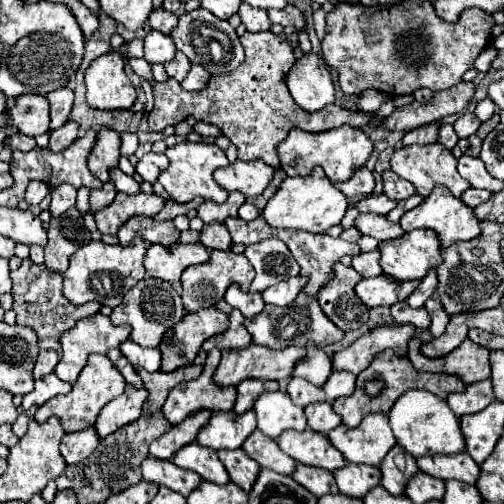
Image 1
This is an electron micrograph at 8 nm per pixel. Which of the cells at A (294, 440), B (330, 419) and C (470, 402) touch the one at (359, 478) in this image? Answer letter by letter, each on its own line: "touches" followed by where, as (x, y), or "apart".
A: touches (341, 467)
B: apart
C: apart

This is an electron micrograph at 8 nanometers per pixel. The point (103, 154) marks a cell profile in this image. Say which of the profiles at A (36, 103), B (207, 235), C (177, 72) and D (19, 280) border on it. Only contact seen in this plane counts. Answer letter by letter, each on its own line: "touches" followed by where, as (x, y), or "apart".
A: apart
B: apart
C: apart
D: apart

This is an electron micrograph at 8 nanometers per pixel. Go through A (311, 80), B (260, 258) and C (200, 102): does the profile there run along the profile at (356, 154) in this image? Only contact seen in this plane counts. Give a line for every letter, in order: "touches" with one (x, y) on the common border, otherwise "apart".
A: apart
B: apart
C: touches (311, 132)

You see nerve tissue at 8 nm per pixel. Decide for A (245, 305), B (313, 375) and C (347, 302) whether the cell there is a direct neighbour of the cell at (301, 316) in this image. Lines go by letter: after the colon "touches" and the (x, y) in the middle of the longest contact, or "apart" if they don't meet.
A: touches (257, 313)
B: touches (314, 343)
C: touches (327, 317)

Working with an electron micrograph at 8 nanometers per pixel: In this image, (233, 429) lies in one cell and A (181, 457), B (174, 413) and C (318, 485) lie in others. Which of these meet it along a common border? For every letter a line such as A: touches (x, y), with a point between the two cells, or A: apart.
A: touches (206, 446)
B: touches (221, 411)
C: apart

